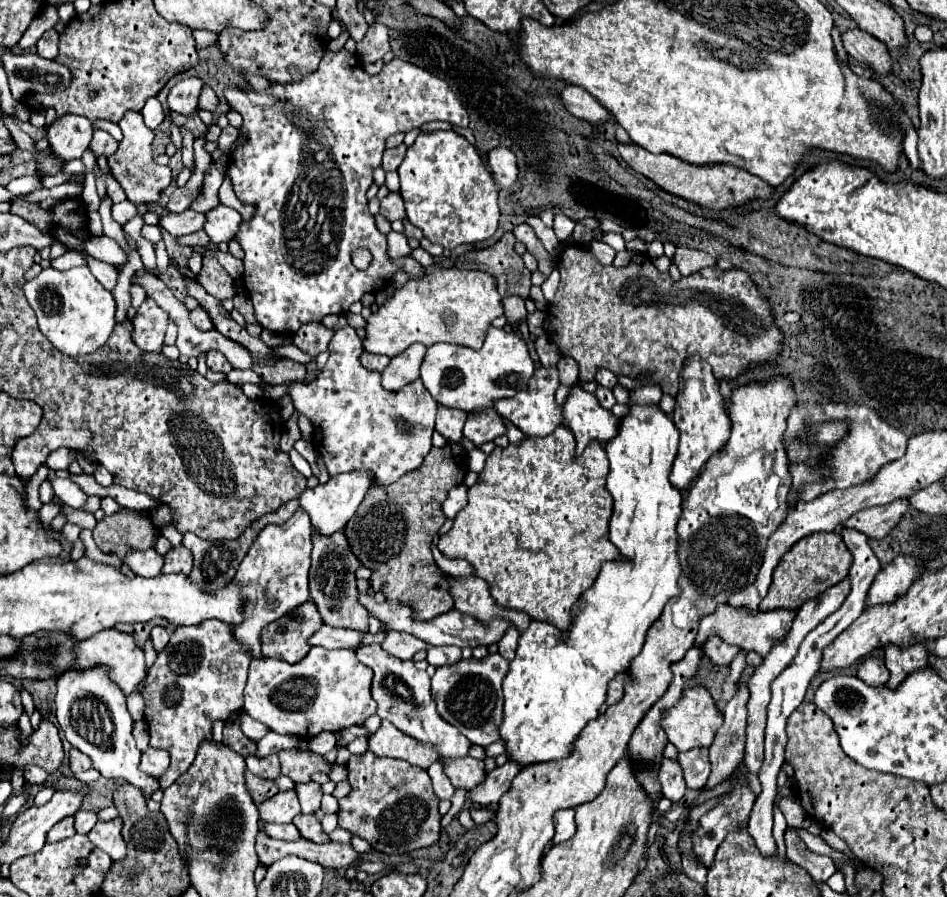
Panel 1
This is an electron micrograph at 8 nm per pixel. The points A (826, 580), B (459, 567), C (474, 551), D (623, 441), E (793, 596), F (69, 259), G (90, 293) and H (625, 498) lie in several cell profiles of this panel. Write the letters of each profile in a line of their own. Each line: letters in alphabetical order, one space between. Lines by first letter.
A E
B
C
D H
F
G

